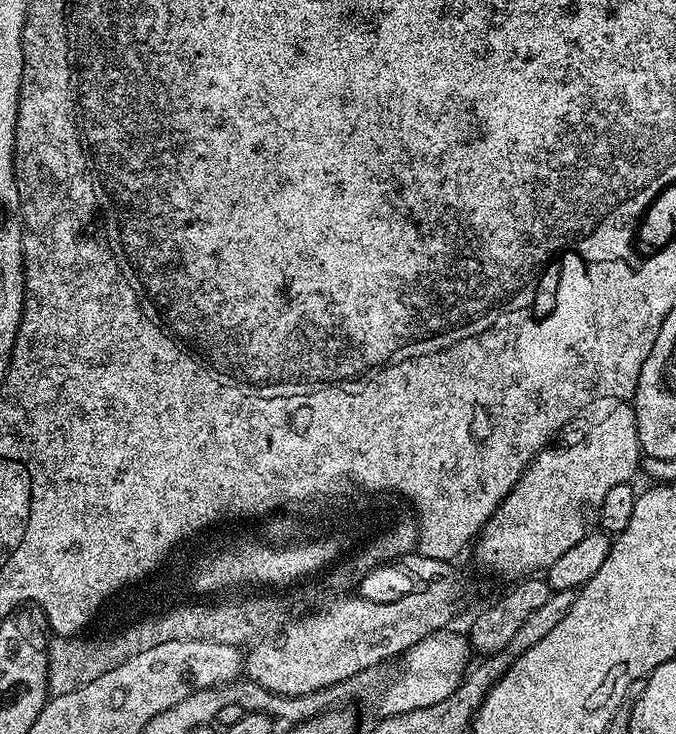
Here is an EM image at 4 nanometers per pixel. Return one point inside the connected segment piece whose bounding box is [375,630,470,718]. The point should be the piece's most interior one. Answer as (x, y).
(434, 667)

